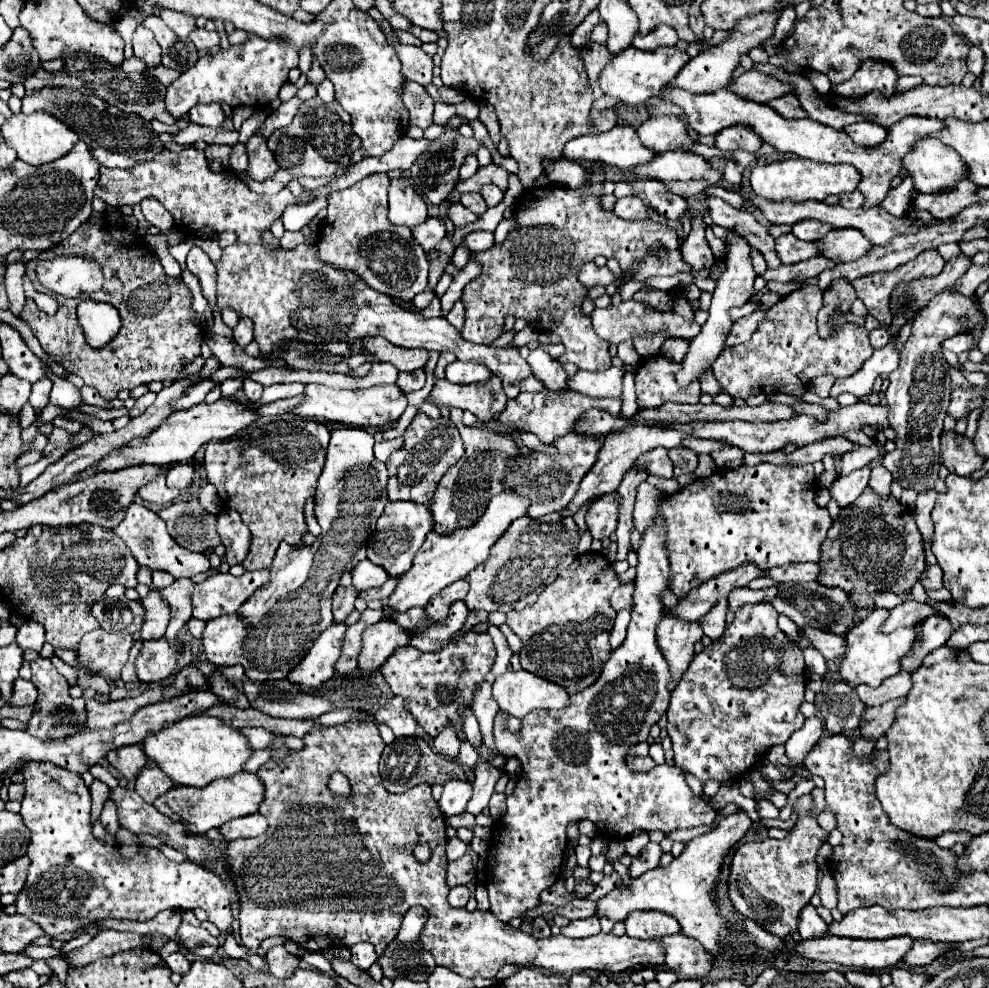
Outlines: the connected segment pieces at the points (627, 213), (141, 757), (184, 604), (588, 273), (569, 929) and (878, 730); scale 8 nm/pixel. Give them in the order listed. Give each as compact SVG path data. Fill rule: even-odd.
M638 196L620 198L614 206L614 214L624 218L624 220L646 220L646 218L650 218L648 208L644 206L644 202Z
M132 744L132 746L112 750L106 754L106 758L108 758L110 766L114 766L128 782L136 780L146 766L146 754L142 752L140 744Z
M178 578L168 588L160 590L160 596L164 596L164 600L170 606L170 624L166 628L166 640L170 640L170 644L176 644L176 640L180 640L178 632L190 620L190 614L192 614L192 602L190 602L192 588L194 588L192 580Z
M588 262L588 264L584 264L582 270L580 270L580 282L582 282L586 288L590 288L590 286L608 286L608 284L622 286L624 282L630 280L630 276L636 272L636 268L638 268L638 264L634 264L630 272L622 272L622 278L618 280L618 278L610 272L608 266L598 268L594 262Z
M594 916L592 918L584 918L584 920L574 920L568 926L561 928L561 934L574 939L600 934L600 922Z
M906 696L898 698L898 700L890 700L876 708L868 708L860 722L862 736L880 738L882 734L886 734L886 728L890 728L890 724L894 722L894 712L896 712L898 704L902 704L902 700L906 700Z

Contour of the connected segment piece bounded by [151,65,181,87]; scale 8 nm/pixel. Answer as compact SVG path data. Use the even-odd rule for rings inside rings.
M160 65L151 71L151 75L168 87L181 75L181 72Z

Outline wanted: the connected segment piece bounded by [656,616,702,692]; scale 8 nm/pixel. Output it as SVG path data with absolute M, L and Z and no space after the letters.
M664 616L656 628L658 648L666 654L672 672L670 692L676 688L682 672L686 672L690 660L694 658L694 644L702 638L702 628L698 622L682 622L676 616Z

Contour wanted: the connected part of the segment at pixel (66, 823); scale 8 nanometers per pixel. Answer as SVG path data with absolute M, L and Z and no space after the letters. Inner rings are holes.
M26 764L22 768L26 794L22 800L22 818L32 838L28 844L28 858L32 860L28 880L16 896L18 914L42 924L42 930L50 936L74 932L86 924L94 924L104 918L128 918L128 920L152 920L162 910L196 910L202 908L208 920L226 932L232 924L230 892L224 882L210 870L194 862L172 862L156 848L142 846L108 846L92 836L90 828L90 790L80 774L66 772L56 764Z

